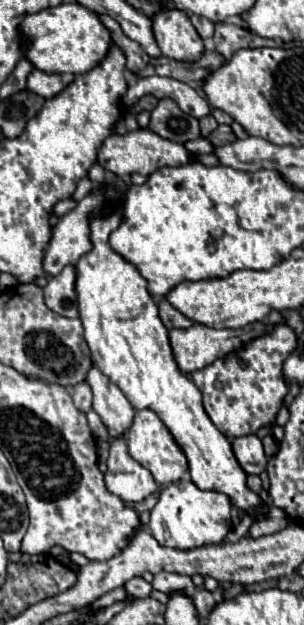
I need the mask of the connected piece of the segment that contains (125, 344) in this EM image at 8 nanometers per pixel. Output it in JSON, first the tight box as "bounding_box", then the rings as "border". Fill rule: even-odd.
{"bounding_box":[76,210,268,520],"border":[[[114,210],[108,216],[94,216],[90,222],[94,248],[76,264],[78,310],[92,360],[96,368],[124,392],[136,410],[148,408],[158,414],[182,448],[192,482],[200,490],[222,492],[230,496],[232,506],[250,512],[252,520],[262,520],[268,516],[268,506],[246,486],[246,472],[240,468],[228,438],[208,418],[200,390],[178,370],[168,342],[168,330],[158,316],[156,302],[146,290],[148,282],[108,244],[108,236],[120,220],[120,210]]]}

